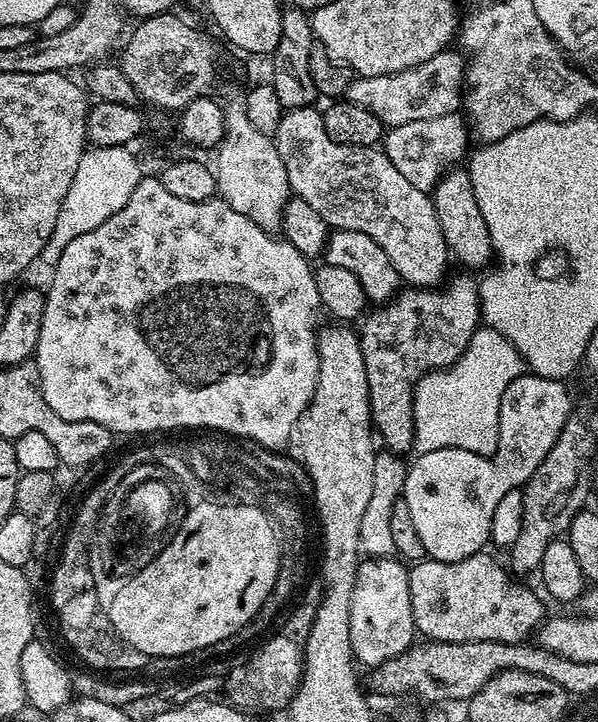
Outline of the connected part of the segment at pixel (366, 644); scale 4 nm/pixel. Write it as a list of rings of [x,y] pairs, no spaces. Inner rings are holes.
[[[390,556],[361,559],[356,567],[354,594],[350,598],[350,646],[357,665],[365,669],[377,668],[382,662],[390,662],[398,654],[412,647],[417,639],[414,610],[410,610],[410,582],[408,568],[399,559]]]

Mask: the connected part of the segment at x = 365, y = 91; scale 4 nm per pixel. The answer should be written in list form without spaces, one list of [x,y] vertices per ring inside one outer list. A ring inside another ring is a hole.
[[[445,50],[434,54],[434,58],[401,72],[356,76],[348,83],[343,99],[354,102],[354,106],[370,110],[370,114],[374,114],[378,122],[389,129],[406,126],[406,122],[422,122],[430,118],[442,118],[451,112],[459,113],[465,91],[465,57],[459,51]]]

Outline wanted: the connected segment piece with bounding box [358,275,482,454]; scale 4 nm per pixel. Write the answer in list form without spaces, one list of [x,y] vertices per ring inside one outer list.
[[[454,276],[443,286],[405,287],[388,303],[373,307],[359,325],[372,426],[382,444],[384,439],[383,447],[393,453],[404,454],[413,447],[412,394],[416,383],[428,372],[445,369],[455,363],[467,350],[476,329],[481,327],[479,283],[468,276]]]

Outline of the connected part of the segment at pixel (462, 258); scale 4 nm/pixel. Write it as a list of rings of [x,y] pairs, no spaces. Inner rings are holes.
[[[467,167],[448,169],[430,195],[434,214],[438,214],[438,226],[442,226],[442,238],[446,238],[451,259],[455,263],[457,260],[458,263],[465,264],[468,268],[487,269],[494,260],[492,239],[490,229],[486,227],[486,218],[482,218],[482,210],[478,210],[478,198],[474,198],[474,186]]]

